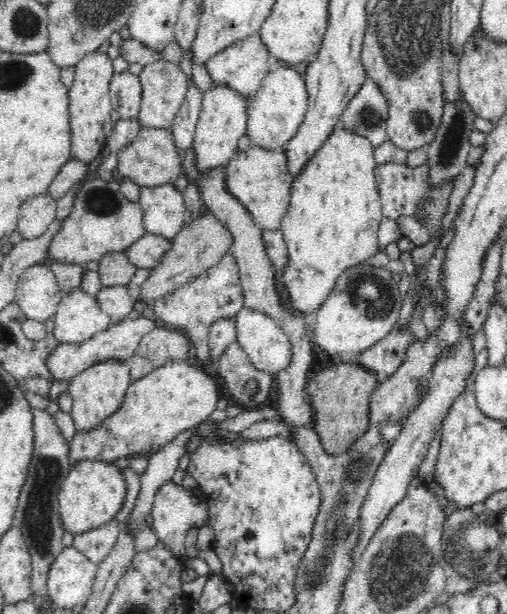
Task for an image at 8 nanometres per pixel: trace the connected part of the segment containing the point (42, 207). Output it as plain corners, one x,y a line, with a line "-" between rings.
49,194
27,198
19,212
18,232
24,239
41,236
54,222
56,216
56,200

